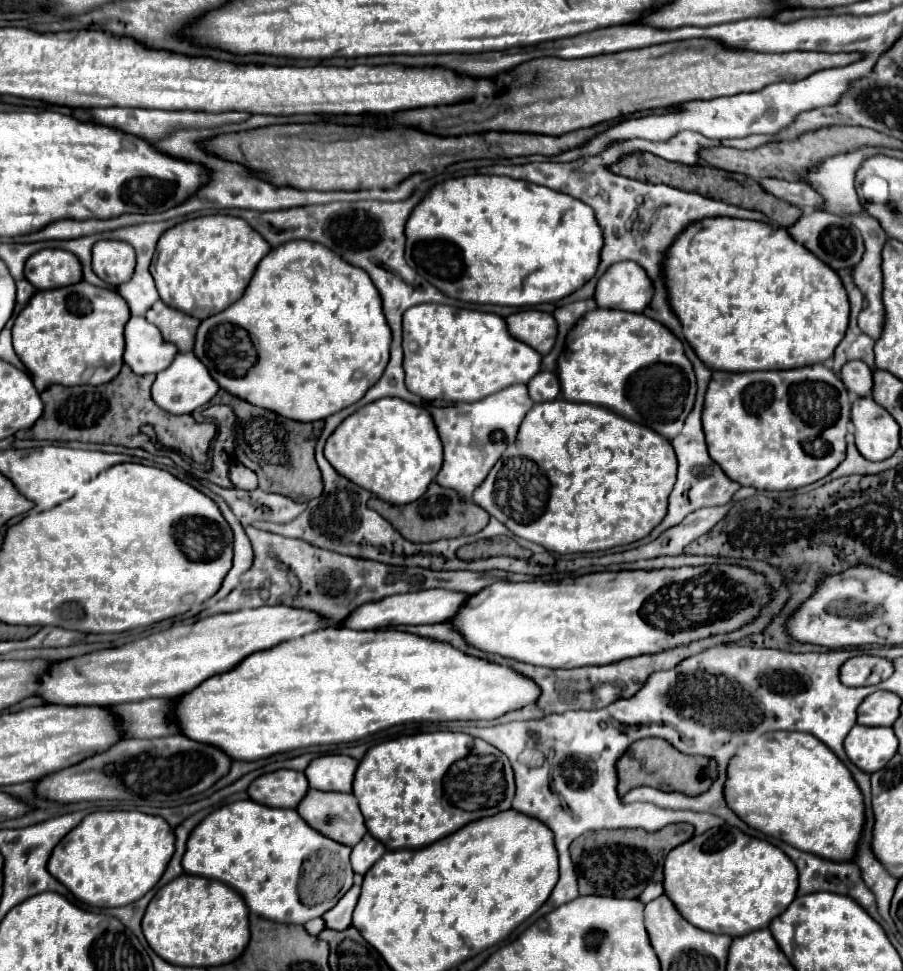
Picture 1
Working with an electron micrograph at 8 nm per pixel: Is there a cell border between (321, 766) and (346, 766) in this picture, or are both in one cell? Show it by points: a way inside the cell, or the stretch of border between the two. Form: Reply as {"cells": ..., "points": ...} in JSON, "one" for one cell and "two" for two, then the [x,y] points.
{"cells":"one","points":[[334,766]]}

